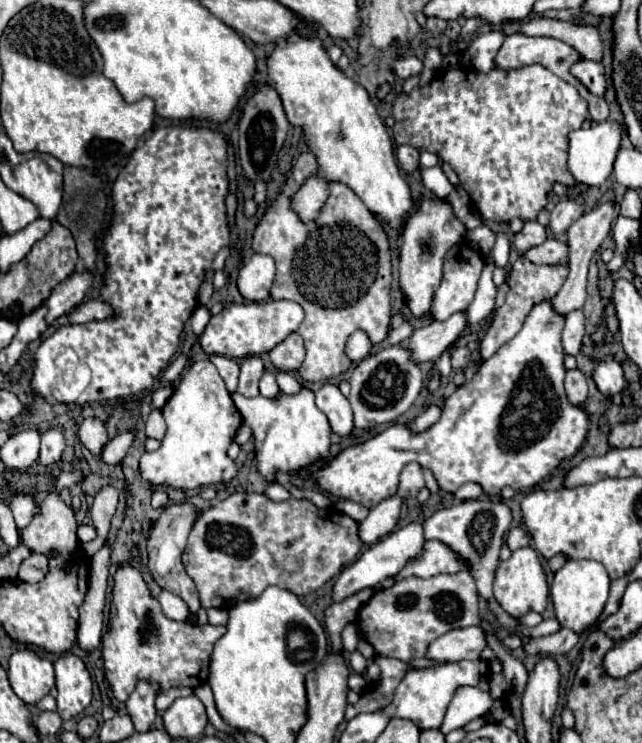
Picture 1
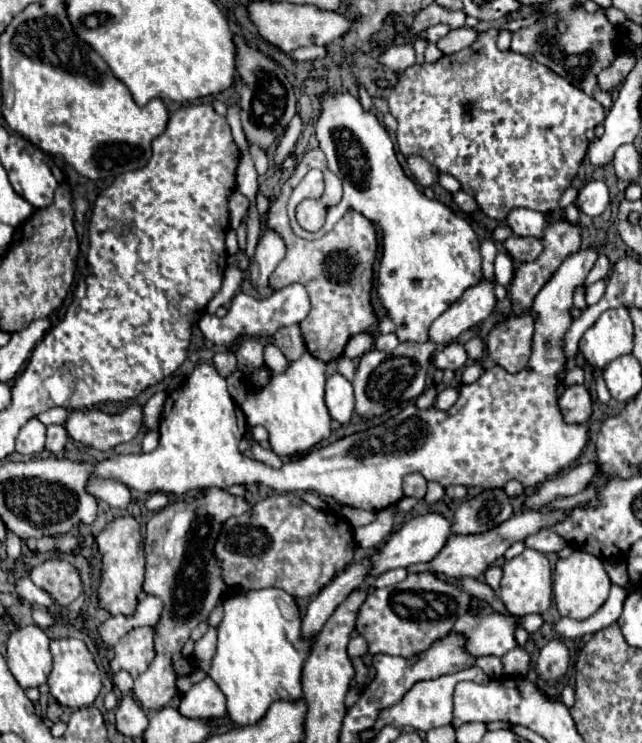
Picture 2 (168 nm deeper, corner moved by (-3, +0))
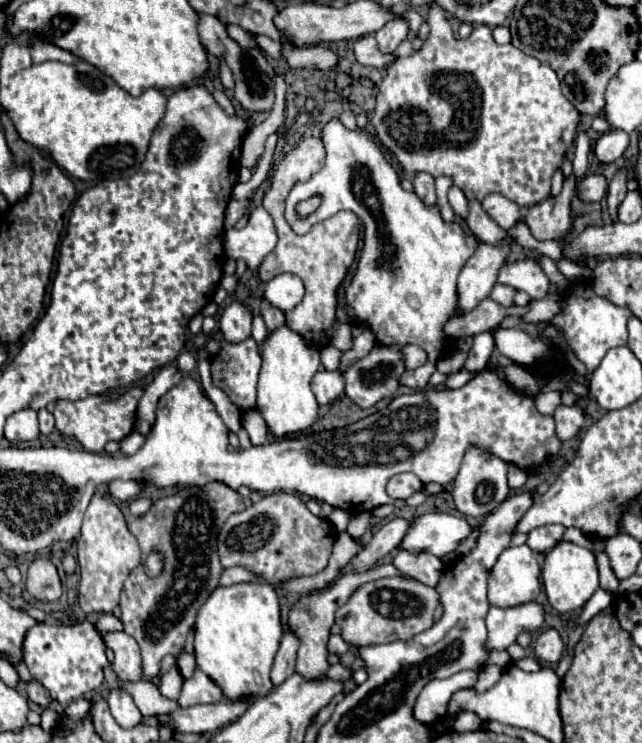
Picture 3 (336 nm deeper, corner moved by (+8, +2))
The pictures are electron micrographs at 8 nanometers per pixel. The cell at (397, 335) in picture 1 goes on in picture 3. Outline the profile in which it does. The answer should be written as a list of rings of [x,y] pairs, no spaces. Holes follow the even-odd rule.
[[[365,329],[359,337],[355,337],[353,339],[353,347],[349,351],[345,351],[343,357],[341,357],[341,365],[339,365],[341,373],[349,367],[349,363],[353,363],[353,359],[365,357],[375,347],[375,343],[377,343],[377,339],[375,339],[375,335],[373,335],[371,329]]]

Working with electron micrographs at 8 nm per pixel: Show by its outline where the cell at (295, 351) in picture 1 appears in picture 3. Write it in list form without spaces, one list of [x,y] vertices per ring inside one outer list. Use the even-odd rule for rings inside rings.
[[[261,301],[261,317],[263,317],[269,333],[273,333],[275,329],[285,325],[285,315],[281,311],[277,311],[275,307],[269,307],[269,303],[265,303],[265,301]]]

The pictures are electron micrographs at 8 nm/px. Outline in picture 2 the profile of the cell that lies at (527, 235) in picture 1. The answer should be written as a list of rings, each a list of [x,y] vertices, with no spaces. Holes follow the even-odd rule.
[[[512,209],[506,217],[506,225],[514,231],[518,237],[542,237],[542,231],[546,227],[546,217],[542,213],[536,213],[532,209]]]

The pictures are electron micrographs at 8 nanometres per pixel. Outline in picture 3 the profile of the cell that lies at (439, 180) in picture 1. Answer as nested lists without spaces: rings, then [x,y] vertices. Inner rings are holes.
[[[453,185],[449,189],[449,205],[453,207],[457,217],[461,217],[463,221],[467,219],[467,215],[469,215],[469,201],[467,201],[467,197],[463,195],[463,191],[457,185]]]

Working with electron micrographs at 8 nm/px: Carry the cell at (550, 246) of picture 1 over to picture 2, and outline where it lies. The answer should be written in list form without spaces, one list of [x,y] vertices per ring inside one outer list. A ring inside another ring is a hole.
[[[512,235],[502,245],[510,253],[510,257],[518,263],[534,261],[542,253],[542,241],[536,237],[514,237]]]

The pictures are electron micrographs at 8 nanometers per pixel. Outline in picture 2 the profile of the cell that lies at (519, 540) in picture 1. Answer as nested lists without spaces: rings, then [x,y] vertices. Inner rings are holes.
[[[542,529],[536,535],[530,535],[524,543],[526,543],[526,547],[532,547],[532,549],[536,549],[540,553],[558,553],[566,545],[570,545],[564,537],[560,537],[552,529]]]

